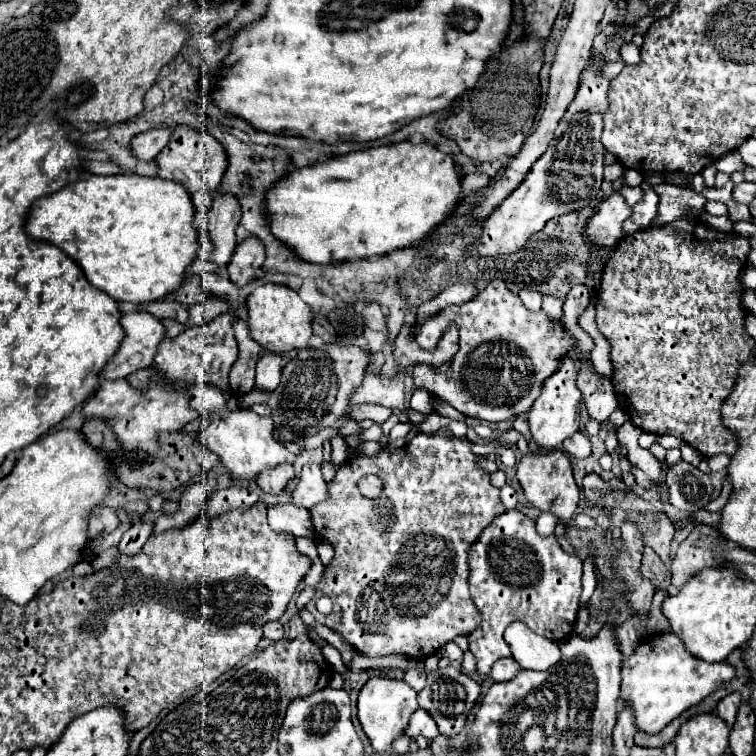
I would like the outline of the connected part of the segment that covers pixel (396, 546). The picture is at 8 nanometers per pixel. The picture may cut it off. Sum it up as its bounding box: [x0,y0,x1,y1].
[306,428,504,658]

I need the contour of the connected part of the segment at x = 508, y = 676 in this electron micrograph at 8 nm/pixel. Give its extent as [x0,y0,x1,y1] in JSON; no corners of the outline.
[490,656,522,682]

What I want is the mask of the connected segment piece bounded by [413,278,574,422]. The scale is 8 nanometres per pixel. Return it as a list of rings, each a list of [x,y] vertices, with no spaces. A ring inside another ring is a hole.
[[[498,278],[476,294],[476,298],[448,306],[428,318],[416,334],[416,342],[424,350],[434,350],[450,326],[460,330],[460,350],[452,358],[450,370],[436,374],[429,365],[417,364],[413,370],[415,386],[426,388],[458,412],[486,422],[500,422],[526,412],[538,398],[542,382],[556,370],[560,354],[572,354],[574,350],[574,342],[564,334],[562,322],[552,322],[544,312],[526,310],[522,300]],[[484,344],[492,346],[488,354],[476,360],[476,350]]]

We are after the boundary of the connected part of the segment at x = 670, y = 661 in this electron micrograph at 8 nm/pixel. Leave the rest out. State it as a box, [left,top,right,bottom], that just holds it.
[622,632,736,734]

